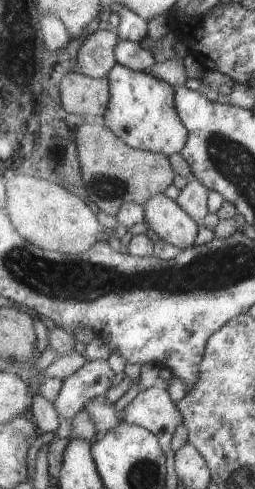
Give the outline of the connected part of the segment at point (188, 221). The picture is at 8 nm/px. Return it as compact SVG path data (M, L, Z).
M159 193L144 206L145 222L160 238L182 250L195 246L201 223L195 221L177 200Z

